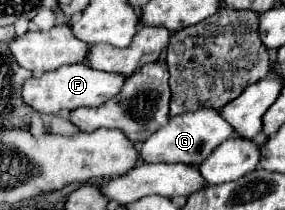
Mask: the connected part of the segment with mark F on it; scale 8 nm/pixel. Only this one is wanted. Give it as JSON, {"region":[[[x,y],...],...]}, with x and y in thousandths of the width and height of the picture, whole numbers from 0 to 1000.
{"region":[[[302,300],[225,310],[196,338],[168,338],[147,367],[112,367],[84,405],[84,481],[133,519],[140,538],[196,538],[211,519],[274,519],[274,510],[344,510],[379,471],[407,462],[435,414],[449,357],[428,348],[372,348],[330,329]]]}

